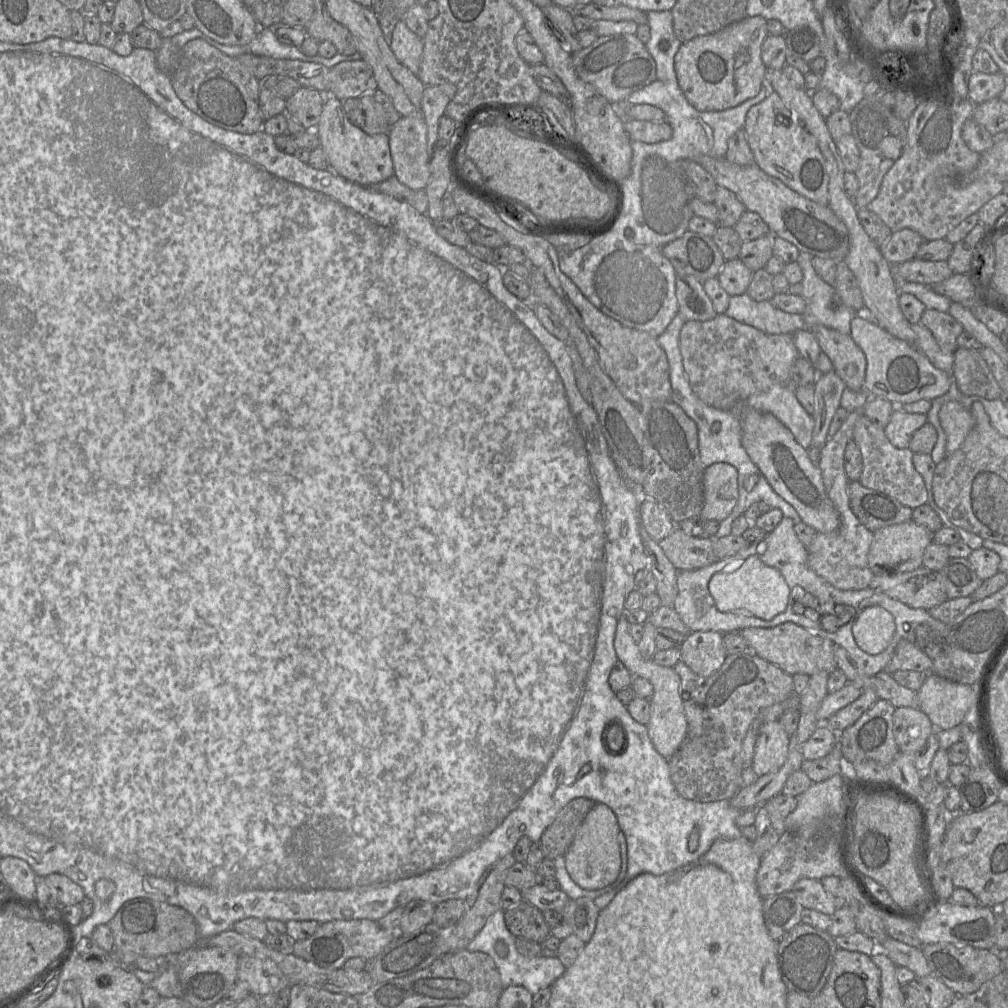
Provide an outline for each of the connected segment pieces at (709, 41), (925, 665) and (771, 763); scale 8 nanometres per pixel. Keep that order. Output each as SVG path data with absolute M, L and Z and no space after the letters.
M761 16L746 17L717 32L697 36L681 44L674 57L674 70L681 91L696 110L726 110L755 97L759 93L767 70L761 58L761 46L768 36L767 22Z
M901 640L883 671L889 674L898 670L931 673L932 666L932 659L918 645L908 640Z
M779 720L764 723L758 732L752 769L760 777L776 771L786 761L789 736Z

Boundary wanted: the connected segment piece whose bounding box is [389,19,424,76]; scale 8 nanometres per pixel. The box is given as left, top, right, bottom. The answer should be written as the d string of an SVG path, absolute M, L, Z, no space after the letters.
M402 19L392 32L389 46L398 61L418 76L424 51L423 39L412 32Z

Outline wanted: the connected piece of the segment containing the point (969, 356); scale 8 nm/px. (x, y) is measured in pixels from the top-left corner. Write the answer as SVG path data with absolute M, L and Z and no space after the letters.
M958 347L954 352L951 376L967 396L995 400L1000 399L1003 392L980 350Z

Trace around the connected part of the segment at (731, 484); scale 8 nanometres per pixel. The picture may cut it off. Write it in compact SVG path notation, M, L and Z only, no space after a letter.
M714 463L703 473L704 504L702 520L722 521L733 511L738 501L738 473L728 463Z

